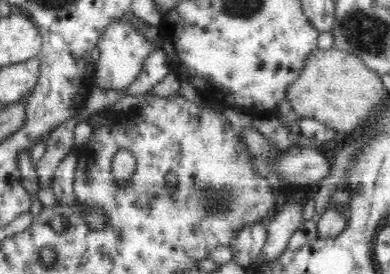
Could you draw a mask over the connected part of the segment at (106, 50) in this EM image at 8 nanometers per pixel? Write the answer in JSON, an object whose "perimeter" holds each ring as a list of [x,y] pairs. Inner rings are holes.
{"perimeter":[[[115,20],[109,24],[98,41],[99,60],[94,73],[94,86],[105,90],[126,89],[139,76],[145,58],[158,49],[157,42],[151,42],[139,34],[139,30],[127,21]]]}

